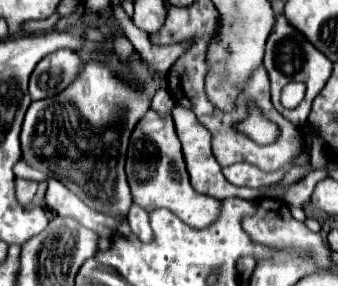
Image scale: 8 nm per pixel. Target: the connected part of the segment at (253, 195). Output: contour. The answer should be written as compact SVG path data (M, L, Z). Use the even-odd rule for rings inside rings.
M174 108L174 126L176 126L176 132L178 132L178 138L182 142L182 152L184 152L184 160L186 160L186 166L188 166L188 174L190 174L190 182L194 186L196 192L200 194L208 194L212 198L218 198L218 200L224 200L231 197L239 197L242 199L256 200L258 197L262 197L271 191L272 186L262 189L251 189L248 187L236 187L232 186L220 172L220 166L212 154L212 148L210 148L210 132L196 120L196 116L188 110L188 108Z

